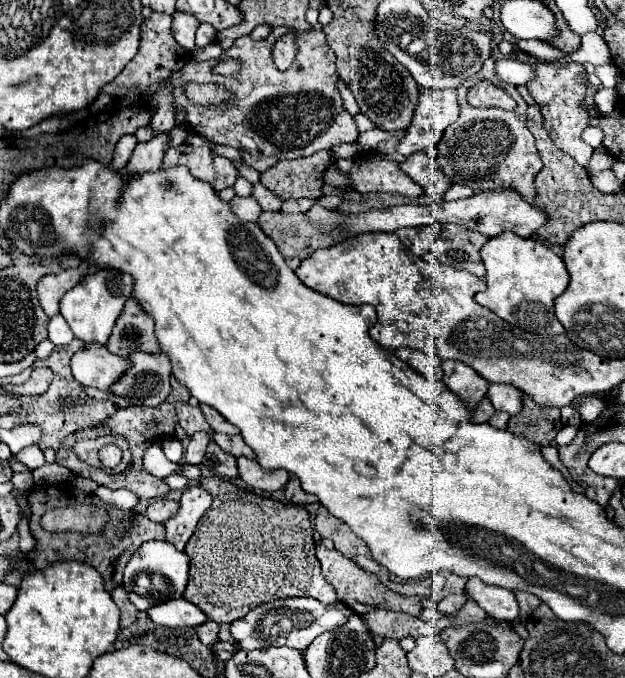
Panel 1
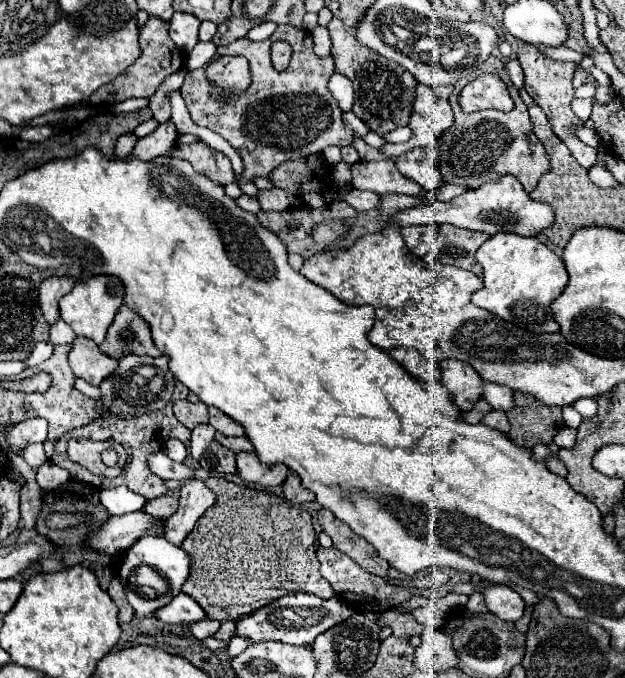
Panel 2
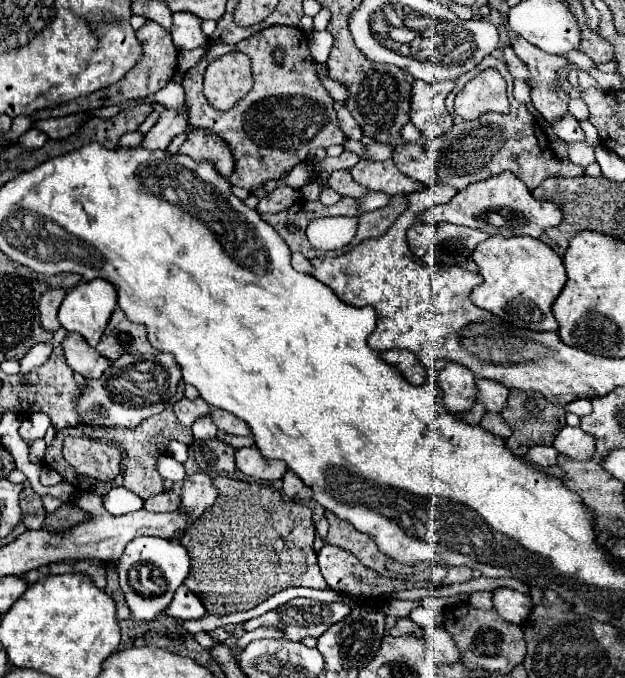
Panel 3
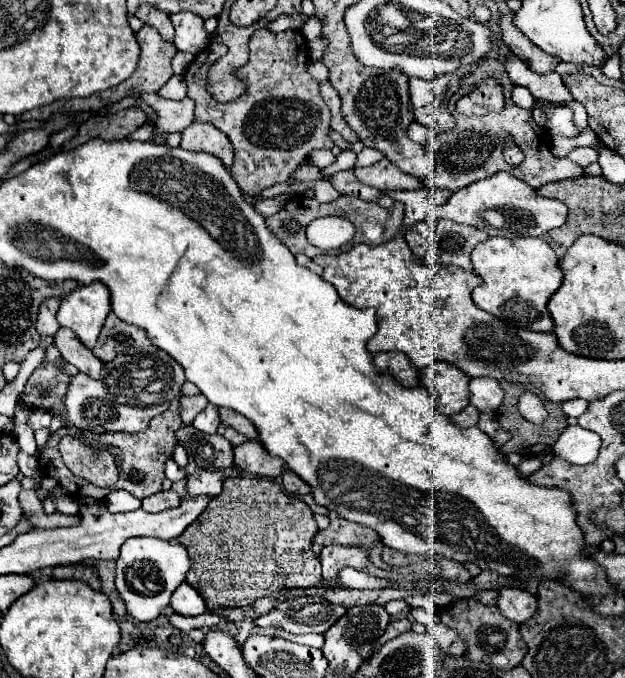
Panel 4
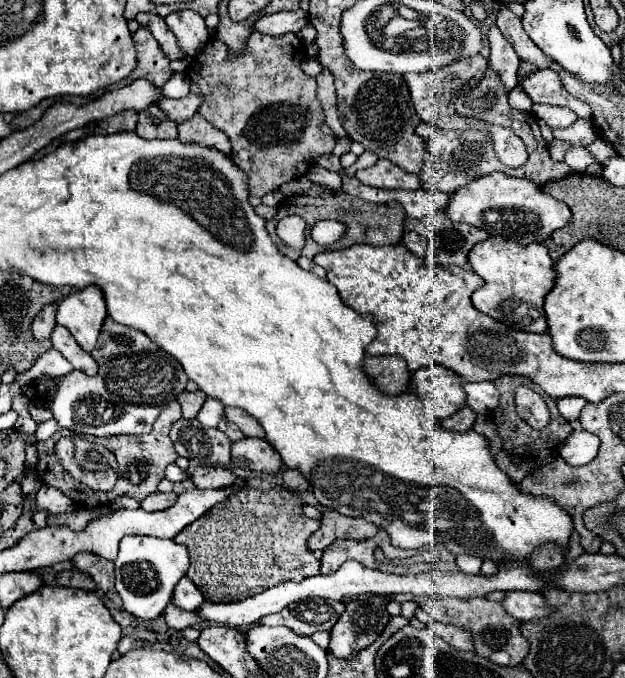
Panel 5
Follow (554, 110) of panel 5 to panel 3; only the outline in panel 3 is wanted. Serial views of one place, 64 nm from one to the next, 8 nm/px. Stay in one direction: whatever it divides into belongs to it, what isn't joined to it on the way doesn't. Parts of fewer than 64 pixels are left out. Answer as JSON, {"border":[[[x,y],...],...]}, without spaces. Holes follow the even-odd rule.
{"border":[[[564,114],[558,120],[552,120],[550,128],[556,132],[558,138],[562,138],[566,142],[580,142],[580,140],[584,140],[584,132],[582,132],[578,120],[574,120],[570,114]]]}

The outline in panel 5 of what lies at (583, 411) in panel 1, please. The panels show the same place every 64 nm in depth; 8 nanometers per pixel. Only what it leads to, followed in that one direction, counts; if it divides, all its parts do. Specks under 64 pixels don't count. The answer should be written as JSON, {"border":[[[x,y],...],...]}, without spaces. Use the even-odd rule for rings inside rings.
{"border":[[[560,398],[560,400],[556,400],[556,406],[558,406],[558,412],[566,420],[574,422],[574,420],[578,420],[582,408],[586,406],[586,400],[584,398]]]}

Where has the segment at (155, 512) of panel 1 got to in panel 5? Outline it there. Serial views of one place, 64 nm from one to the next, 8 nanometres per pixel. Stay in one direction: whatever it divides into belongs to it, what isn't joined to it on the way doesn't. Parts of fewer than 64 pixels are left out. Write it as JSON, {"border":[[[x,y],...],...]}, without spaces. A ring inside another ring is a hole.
{"border":[[[154,492],[150,496],[146,496],[146,500],[142,502],[142,510],[146,512],[158,512],[158,510],[166,510],[176,502],[176,492]]]}

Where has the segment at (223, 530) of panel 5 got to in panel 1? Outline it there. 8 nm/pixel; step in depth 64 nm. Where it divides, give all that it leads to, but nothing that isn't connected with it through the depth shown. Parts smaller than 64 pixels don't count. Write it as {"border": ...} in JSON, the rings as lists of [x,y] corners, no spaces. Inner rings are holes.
{"border":[[[218,476],[202,478],[200,486],[204,486],[214,500],[184,548],[190,558],[190,580],[184,590],[184,598],[196,604],[208,616],[208,620],[232,624],[232,620],[246,616],[252,608],[288,596],[314,596],[324,604],[338,600],[334,586],[322,576],[320,562],[314,556],[314,530],[304,506],[282,504],[274,498],[240,490],[232,482]]]}

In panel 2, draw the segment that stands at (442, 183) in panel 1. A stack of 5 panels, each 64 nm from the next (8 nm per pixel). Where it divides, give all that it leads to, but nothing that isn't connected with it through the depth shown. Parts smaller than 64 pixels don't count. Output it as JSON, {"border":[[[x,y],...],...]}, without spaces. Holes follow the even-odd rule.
{"border":[[[414,148],[412,152],[406,152],[396,158],[398,170],[418,182],[426,192],[436,192],[442,186],[442,178],[434,166],[434,158],[428,158],[424,148]]]}

